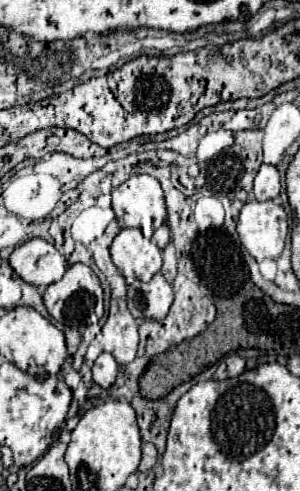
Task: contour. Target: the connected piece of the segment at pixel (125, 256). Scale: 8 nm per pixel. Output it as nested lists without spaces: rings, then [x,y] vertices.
[[[123,228],[115,236],[111,258],[125,278],[135,276],[141,282],[149,282],[161,270],[161,250],[137,228]]]

